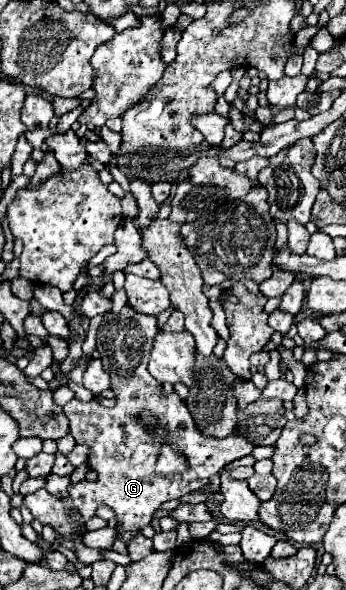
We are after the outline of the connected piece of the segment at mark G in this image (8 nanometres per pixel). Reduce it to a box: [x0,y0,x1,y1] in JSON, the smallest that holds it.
[24,305,254,543]

